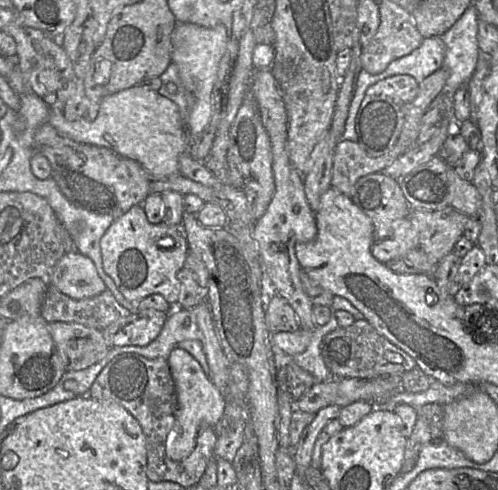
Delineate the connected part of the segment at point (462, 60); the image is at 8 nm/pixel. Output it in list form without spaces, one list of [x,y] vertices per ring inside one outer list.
[[[470,5],[458,21],[440,37],[446,46],[442,68],[448,70],[445,91],[454,92],[471,79],[479,54],[478,13]]]

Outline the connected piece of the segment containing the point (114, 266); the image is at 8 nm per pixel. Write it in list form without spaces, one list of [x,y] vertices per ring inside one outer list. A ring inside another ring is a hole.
[[[143,204],[132,206],[125,214],[116,218],[100,240],[103,268],[114,281],[118,290],[129,302],[140,302],[144,298],[160,294],[166,301],[178,307],[180,295],[180,282],[177,274],[184,268],[184,263],[189,252],[187,238],[180,226],[168,225],[164,222],[152,224],[148,221]]]

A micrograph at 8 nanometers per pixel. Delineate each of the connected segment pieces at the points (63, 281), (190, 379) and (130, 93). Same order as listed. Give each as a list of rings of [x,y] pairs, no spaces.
[[[76,250],[65,252],[56,263],[51,284],[76,300],[97,296],[107,289],[93,261]]]
[[[174,348],[168,357],[168,363],[177,393],[177,410],[175,424],[166,443],[166,455],[173,461],[182,461],[193,452],[196,446],[196,438],[200,425],[207,423],[214,427],[222,419],[227,405],[227,398],[215,386],[199,362],[189,352],[181,348]]]
[[[142,85],[105,96],[93,121],[86,117],[69,121],[64,117],[63,110],[50,109],[48,123],[77,143],[106,147],[136,161],[154,176],[180,174],[179,157],[189,151],[179,107],[158,92]]]

